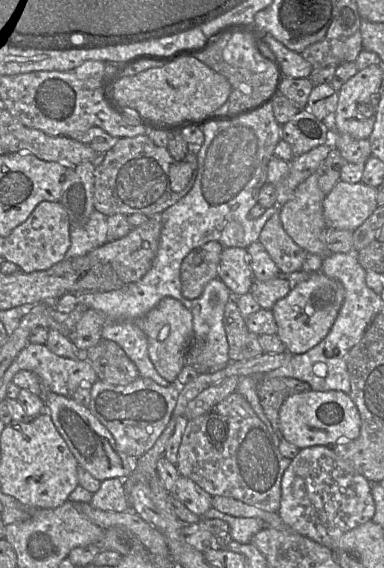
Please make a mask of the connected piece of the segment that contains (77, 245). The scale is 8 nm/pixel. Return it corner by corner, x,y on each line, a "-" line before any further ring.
95,209
85,225
71,226
70,247
64,259
87,255
108,242
107,230
107,216

